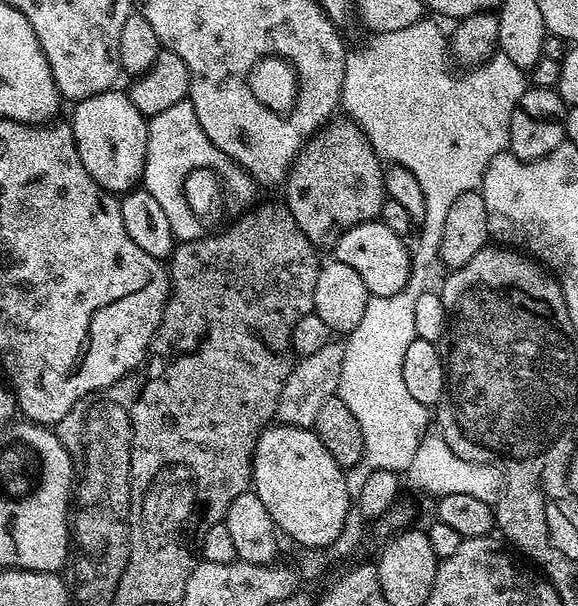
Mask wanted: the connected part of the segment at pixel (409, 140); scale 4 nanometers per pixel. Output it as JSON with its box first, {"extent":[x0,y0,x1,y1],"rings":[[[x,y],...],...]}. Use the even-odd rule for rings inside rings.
{"extent":[337,18,528,500],"rings":[[[424,18],[418,20],[410,26],[405,26],[404,29],[391,30],[385,32],[377,32],[368,35],[367,40],[357,45],[355,48],[350,47],[346,54],[345,60],[345,77],[342,79],[342,94],[340,96],[340,103],[344,112],[350,119],[354,120],[356,124],[359,124],[363,129],[363,133],[369,138],[370,144],[373,145],[374,150],[378,155],[389,161],[390,163],[399,164],[405,166],[410,170],[417,178],[417,182],[421,185],[421,192],[425,199],[425,218],[419,222],[419,228],[421,232],[417,240],[417,244],[411,252],[411,276],[409,282],[406,283],[397,294],[385,295],[385,296],[372,296],[368,297],[366,302],[364,317],[361,318],[361,322],[354,328],[351,333],[348,333],[346,340],[344,341],[342,364],[341,364],[341,378],[338,380],[337,394],[345,402],[345,406],[352,411],[354,418],[361,425],[362,436],[362,456],[354,464],[353,467],[346,471],[346,492],[347,495],[357,500],[361,494],[361,489],[365,486],[366,479],[371,474],[376,473],[377,470],[385,470],[386,472],[398,472],[402,473],[408,471],[413,462],[413,457],[417,454],[417,448],[420,442],[423,441],[423,437],[428,433],[429,422],[431,423],[431,414],[428,405],[425,405],[417,401],[417,398],[410,394],[406,389],[405,378],[402,377],[402,365],[405,360],[405,354],[409,350],[409,346],[417,338],[416,326],[414,325],[414,307],[417,306],[417,298],[421,298],[421,294],[428,291],[429,285],[435,267],[440,267],[441,261],[439,258],[439,250],[441,244],[442,231],[445,230],[446,215],[449,214],[450,207],[453,206],[453,202],[460,197],[461,194],[470,191],[476,191],[483,181],[483,174],[486,170],[489,162],[499,152],[506,151],[509,147],[510,140],[510,124],[514,110],[519,107],[519,102],[523,96],[525,90],[528,88],[528,81],[525,82],[526,73],[524,69],[519,68],[515,62],[510,61],[509,56],[503,53],[497,52],[490,59],[481,65],[472,67],[467,74],[457,76],[450,72],[449,66],[449,42],[445,32],[442,32],[440,26],[431,21],[430,18]]]}

